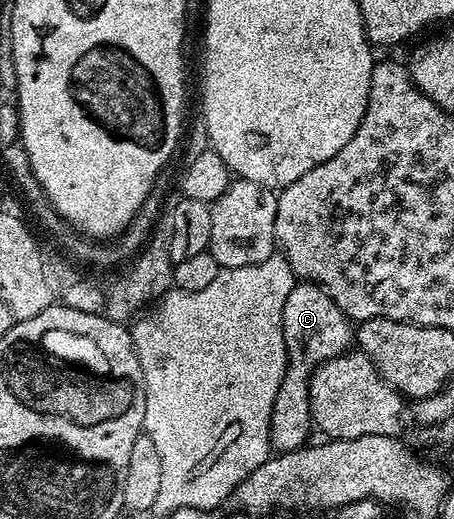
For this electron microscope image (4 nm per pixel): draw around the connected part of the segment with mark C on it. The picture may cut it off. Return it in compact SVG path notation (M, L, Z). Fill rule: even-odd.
M299 281L289 297L285 297L283 336L287 368L281 381L281 389L277 389L277 401L273 401L271 414L271 450L275 453L296 451L310 440L307 438L313 432L313 424L309 409L309 381L326 359L337 357L352 346L353 327L322 287L316 283Z

